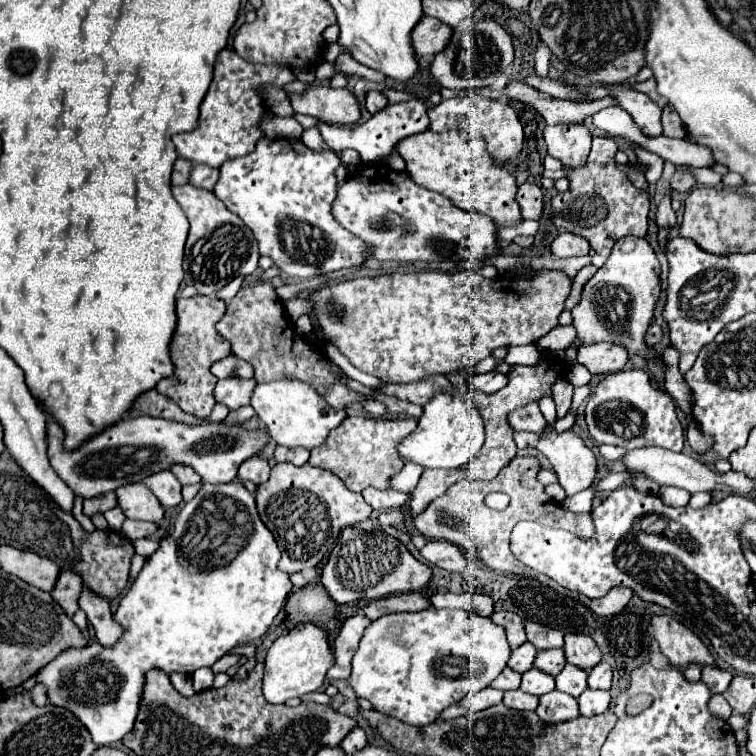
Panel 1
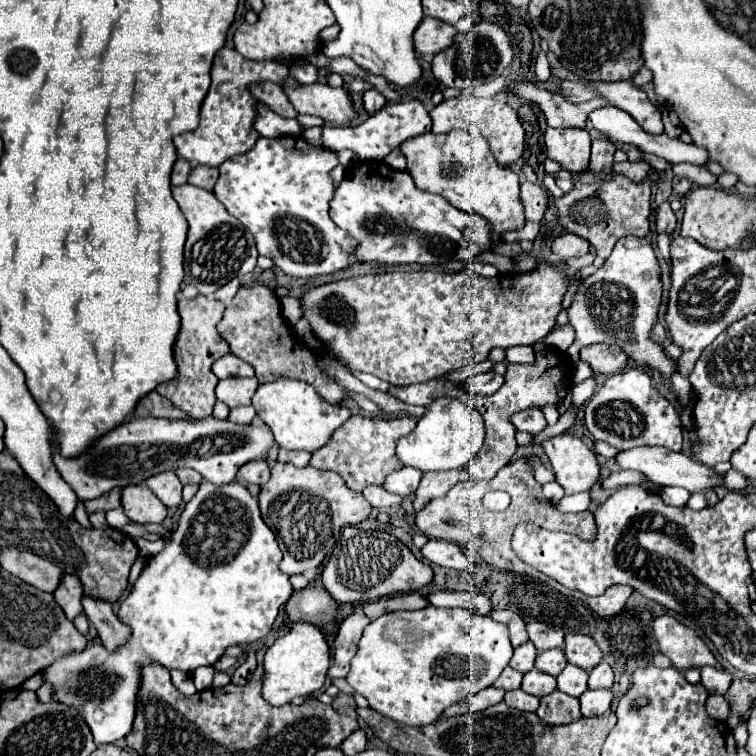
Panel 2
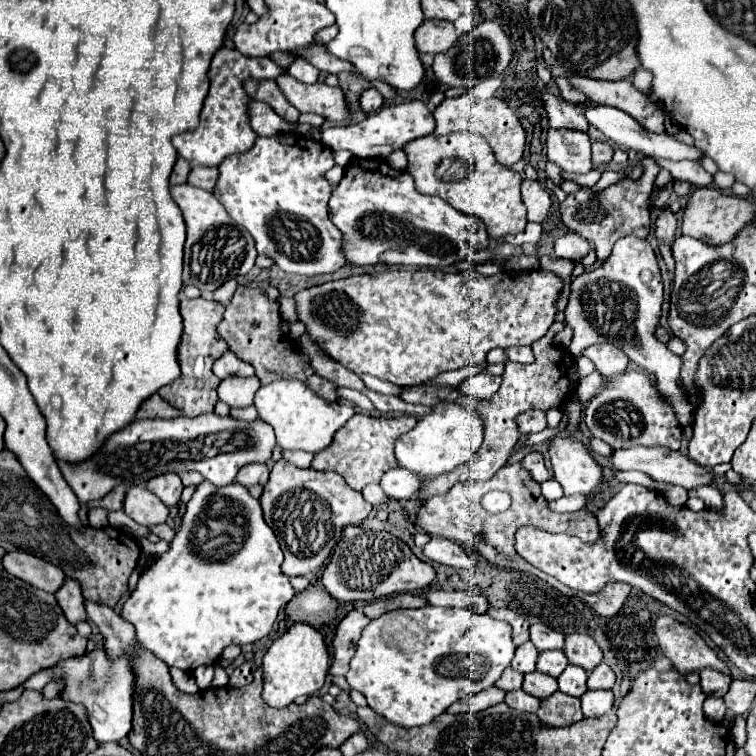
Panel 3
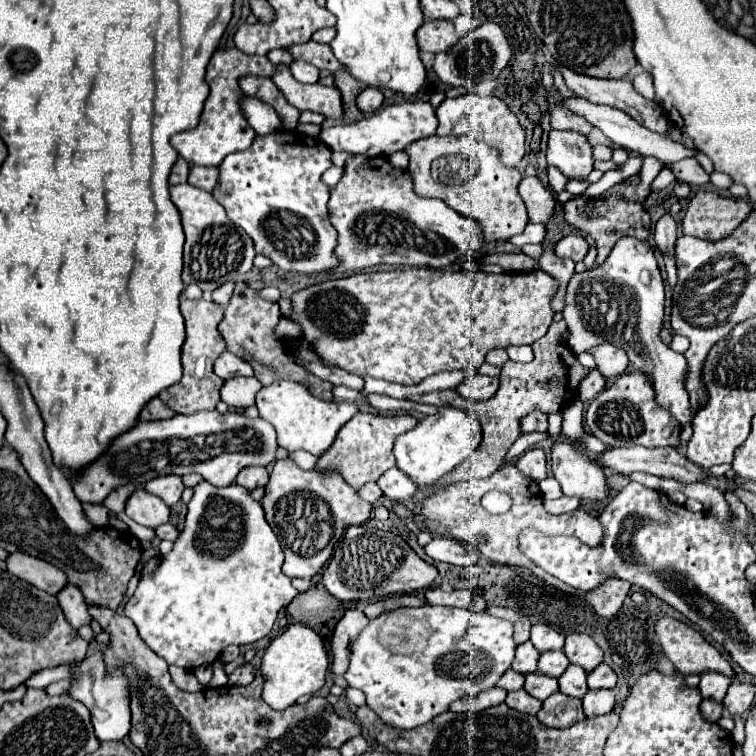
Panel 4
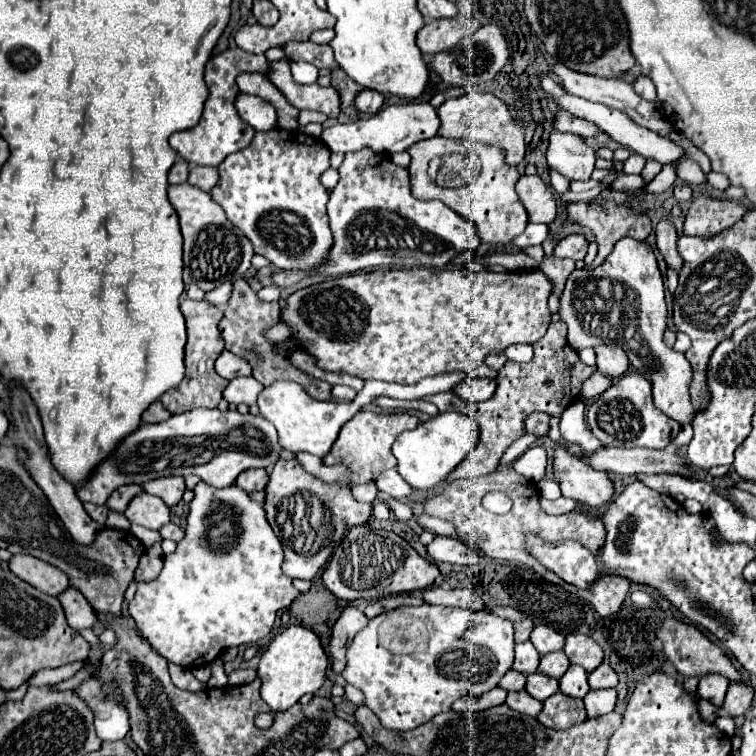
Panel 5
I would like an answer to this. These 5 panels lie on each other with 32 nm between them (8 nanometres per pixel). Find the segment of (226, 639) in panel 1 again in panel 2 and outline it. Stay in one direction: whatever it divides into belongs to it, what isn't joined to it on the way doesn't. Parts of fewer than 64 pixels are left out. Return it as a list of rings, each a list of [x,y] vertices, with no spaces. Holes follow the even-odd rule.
[[[202,482],[196,496],[182,510],[176,530],[164,542],[164,550],[148,558],[130,594],[120,604],[118,618],[132,628],[130,638],[118,646],[116,652],[108,652],[104,646],[94,644],[92,648],[68,652],[66,656],[60,656],[60,660],[54,660],[42,670],[42,680],[54,690],[52,700],[76,706],[80,716],[84,716],[84,722],[90,726],[96,744],[112,744],[124,738],[132,730],[140,672],[144,666],[162,664],[168,670],[194,672],[198,666],[212,666],[226,648],[250,644],[268,634],[278,610],[294,592],[288,576],[278,568],[280,560],[282,552],[276,536],[260,518],[258,500],[246,490],[246,486],[238,482],[226,486]],[[80,676],[94,676],[94,682],[86,682]],[[100,686],[106,686],[106,696],[92,696],[90,690],[100,690]]]

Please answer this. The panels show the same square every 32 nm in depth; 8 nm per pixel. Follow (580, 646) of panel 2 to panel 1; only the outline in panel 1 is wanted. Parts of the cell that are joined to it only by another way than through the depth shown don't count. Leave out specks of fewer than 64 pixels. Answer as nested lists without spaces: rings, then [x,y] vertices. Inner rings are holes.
[[[572,632],[566,634],[564,654],[566,654],[568,664],[574,664],[586,672],[590,672],[602,660],[600,648],[586,634],[572,634]]]

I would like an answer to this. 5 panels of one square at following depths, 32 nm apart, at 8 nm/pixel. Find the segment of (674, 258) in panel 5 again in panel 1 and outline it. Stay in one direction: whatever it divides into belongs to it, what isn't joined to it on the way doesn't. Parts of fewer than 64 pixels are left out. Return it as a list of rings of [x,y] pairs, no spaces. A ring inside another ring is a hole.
[[[666,194],[660,200],[660,204],[656,208],[656,222],[658,222],[658,226],[674,226],[676,224],[676,214],[670,206],[670,194]]]

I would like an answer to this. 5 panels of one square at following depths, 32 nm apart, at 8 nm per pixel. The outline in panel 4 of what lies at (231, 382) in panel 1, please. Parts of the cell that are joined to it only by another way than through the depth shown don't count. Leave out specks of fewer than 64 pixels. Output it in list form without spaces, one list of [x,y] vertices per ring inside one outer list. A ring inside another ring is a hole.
[[[228,378],[220,388],[220,398],[230,408],[246,408],[254,404],[256,392],[262,384],[256,378]]]

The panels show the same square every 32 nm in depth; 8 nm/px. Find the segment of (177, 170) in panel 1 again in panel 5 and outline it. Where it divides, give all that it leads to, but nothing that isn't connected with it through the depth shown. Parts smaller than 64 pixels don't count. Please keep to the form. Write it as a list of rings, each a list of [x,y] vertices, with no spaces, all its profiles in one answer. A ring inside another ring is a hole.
[[[178,158],[176,164],[170,168],[170,174],[168,174],[168,182],[170,184],[180,184],[180,182],[186,182],[188,178],[188,162]]]

